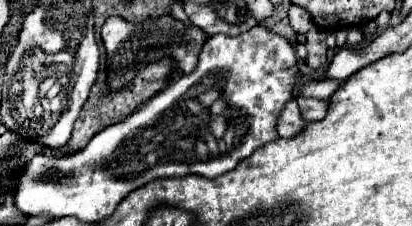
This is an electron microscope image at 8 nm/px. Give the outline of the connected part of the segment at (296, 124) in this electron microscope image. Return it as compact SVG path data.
M291 100L281 112L277 132L281 138L295 138L295 136L299 136L299 132L303 132L303 128L307 128L307 122L303 120L303 116L299 112L297 100Z

